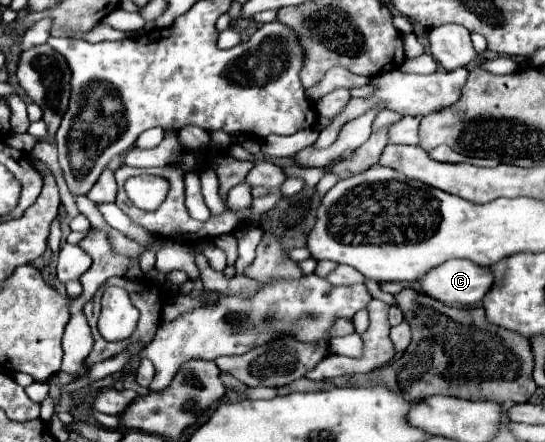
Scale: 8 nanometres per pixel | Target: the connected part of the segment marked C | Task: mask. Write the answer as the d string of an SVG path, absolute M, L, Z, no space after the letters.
M449 259L419 279L421 291L443 303L475 305L493 285L489 267L479 267L467 259Z

